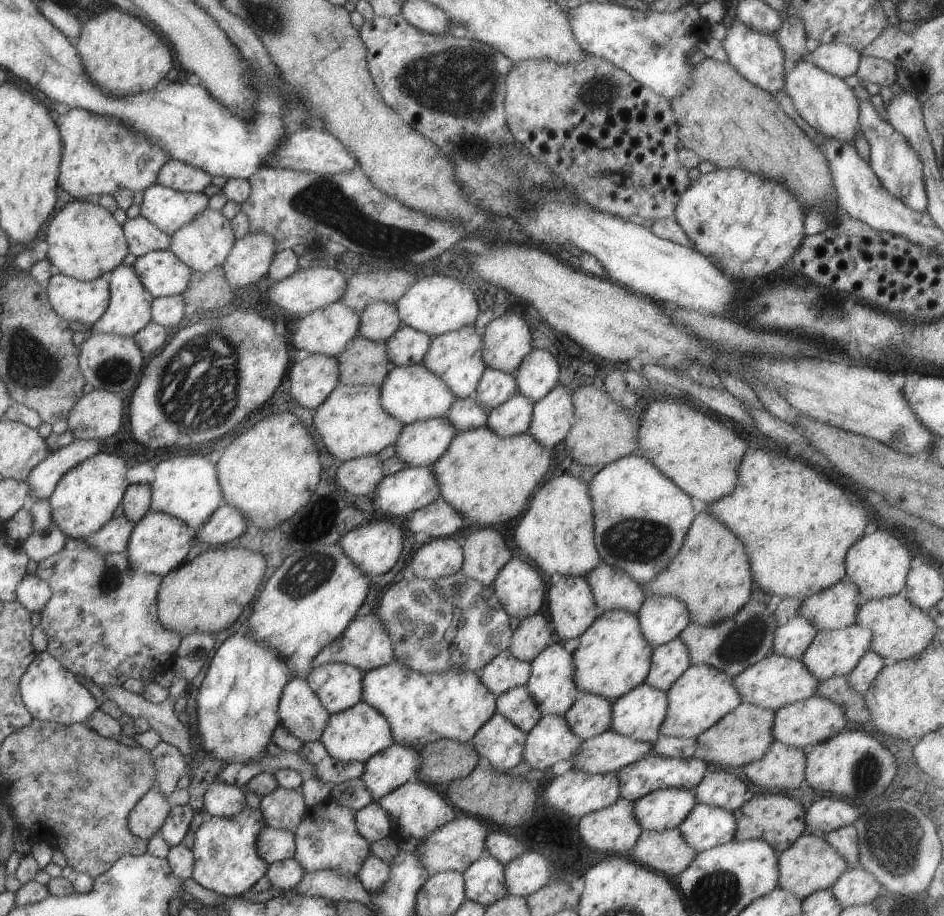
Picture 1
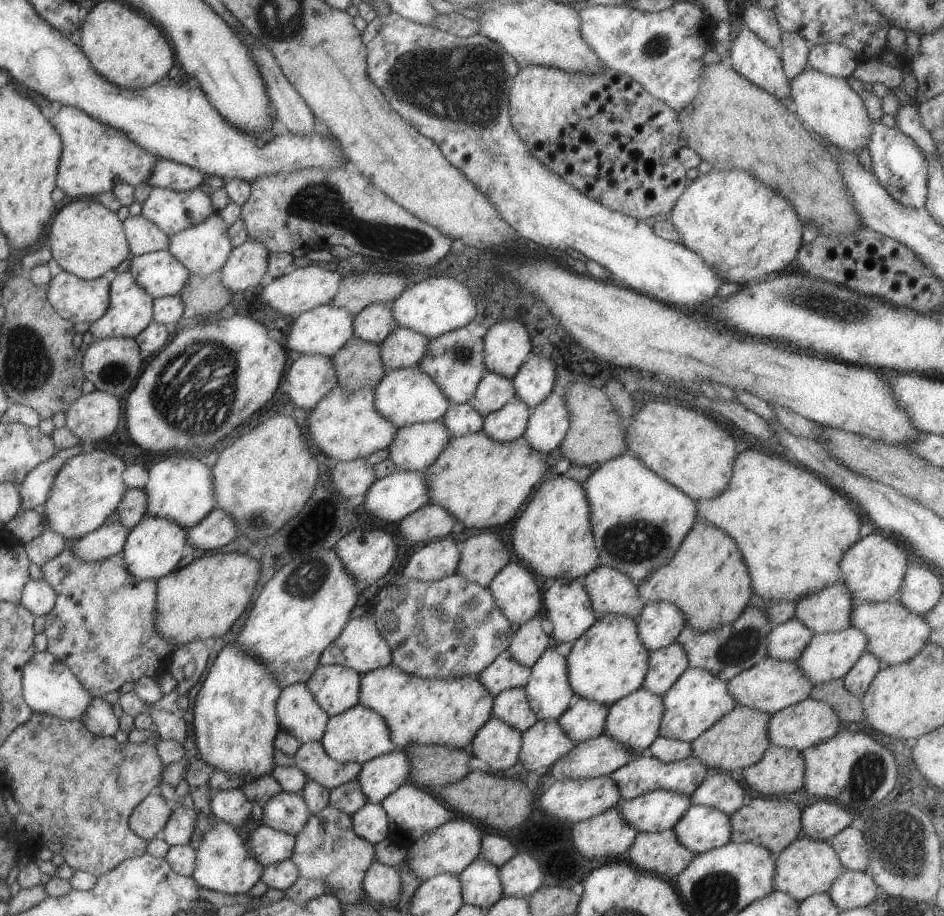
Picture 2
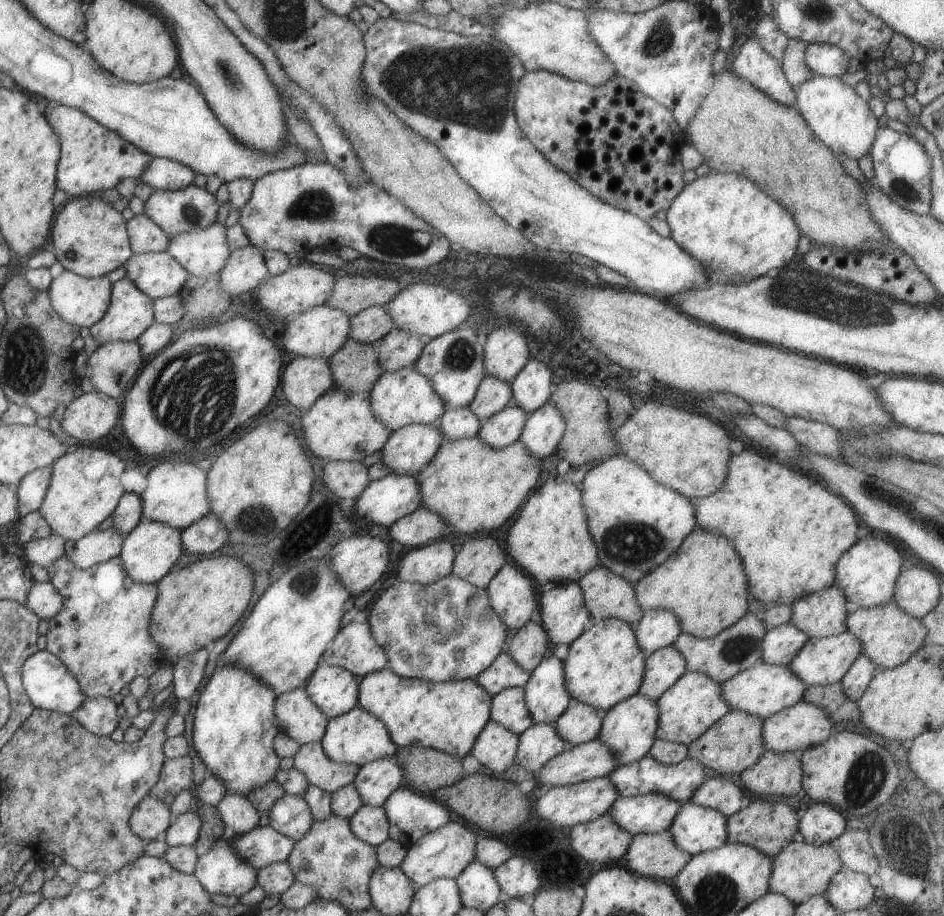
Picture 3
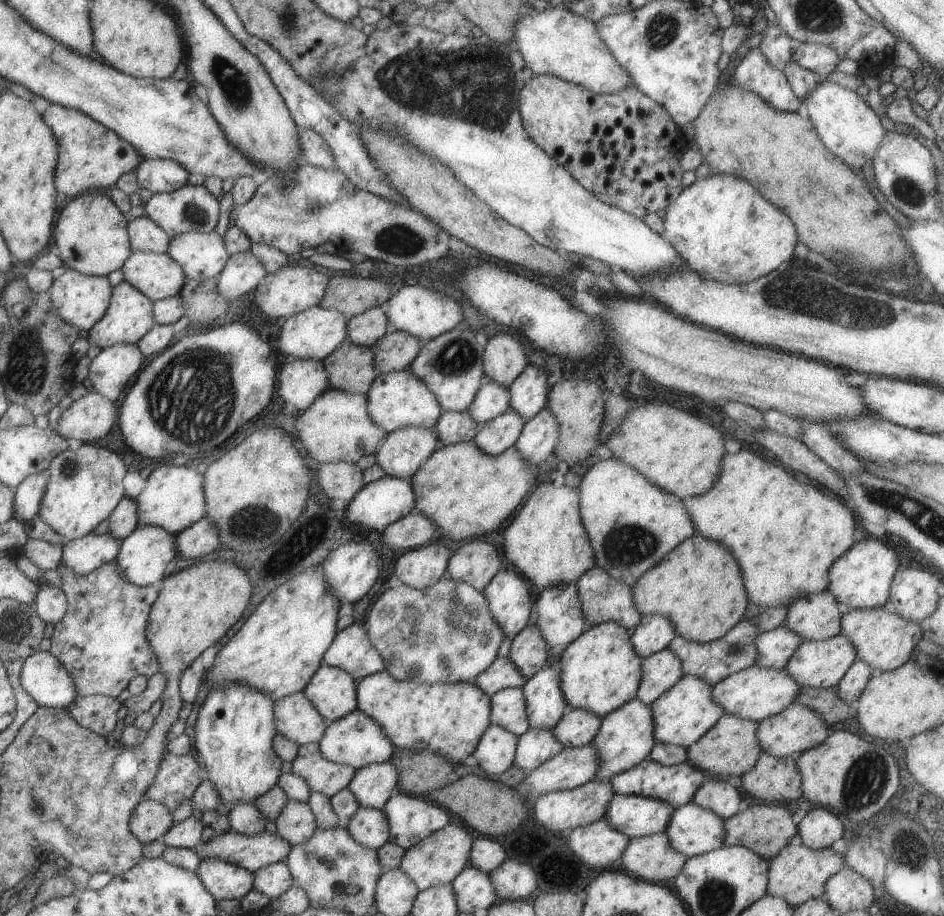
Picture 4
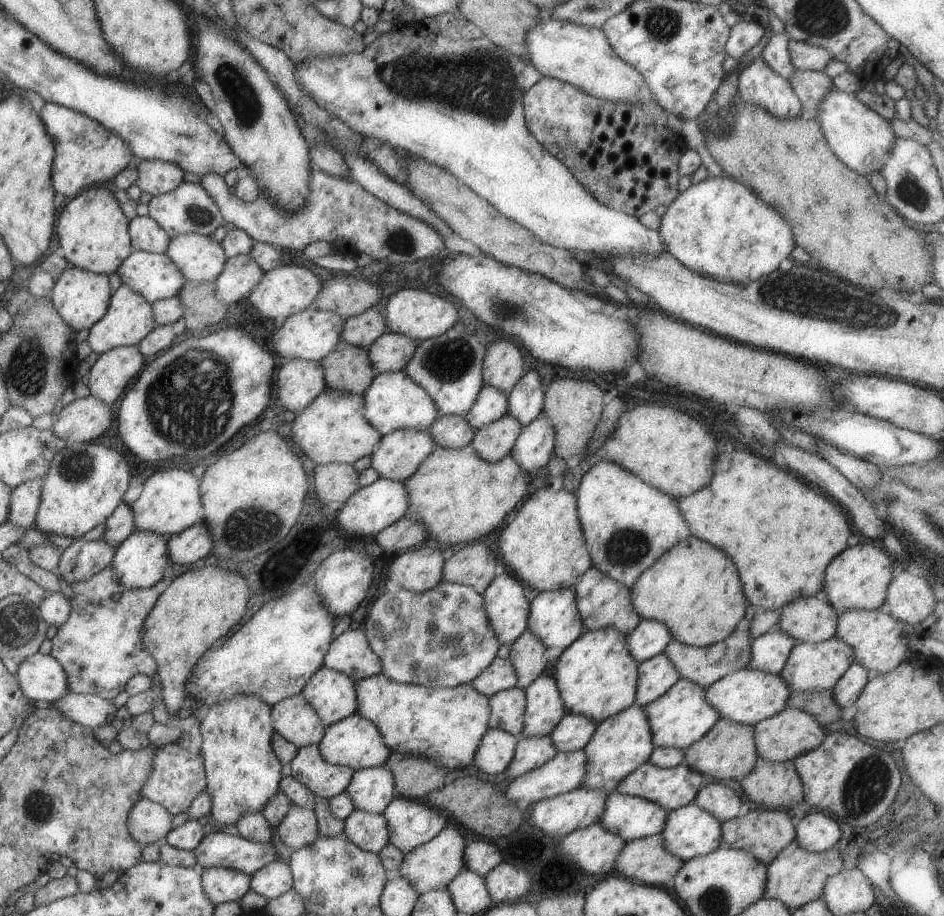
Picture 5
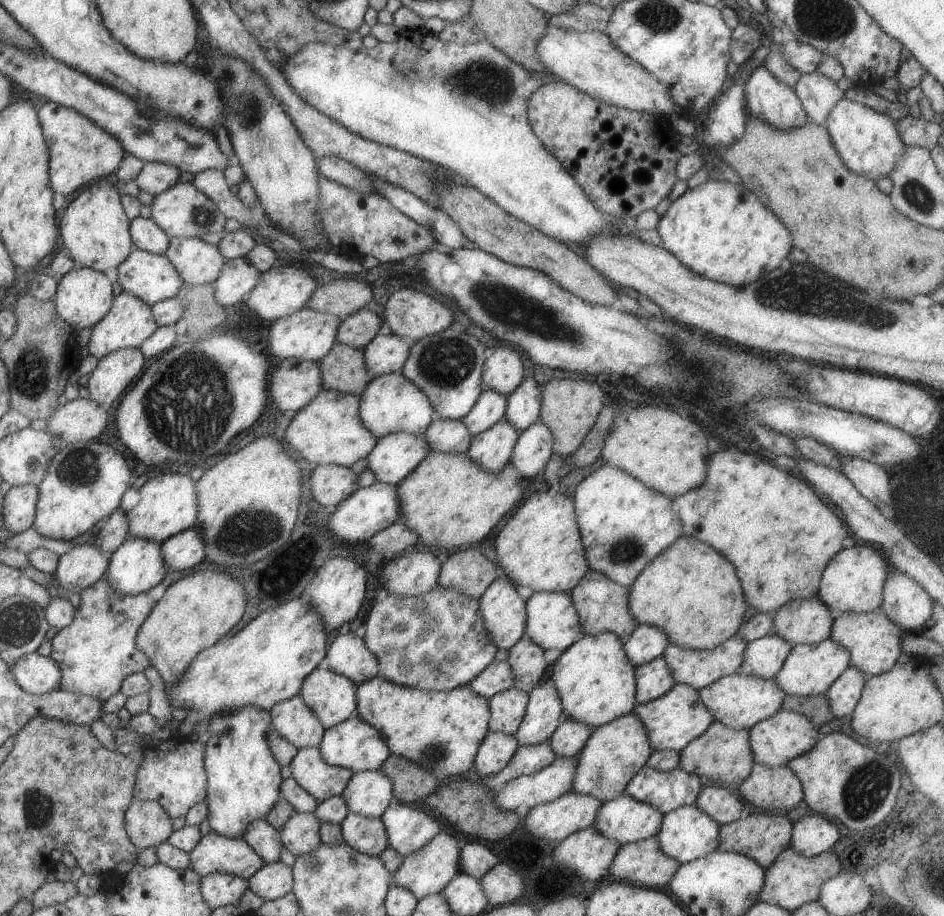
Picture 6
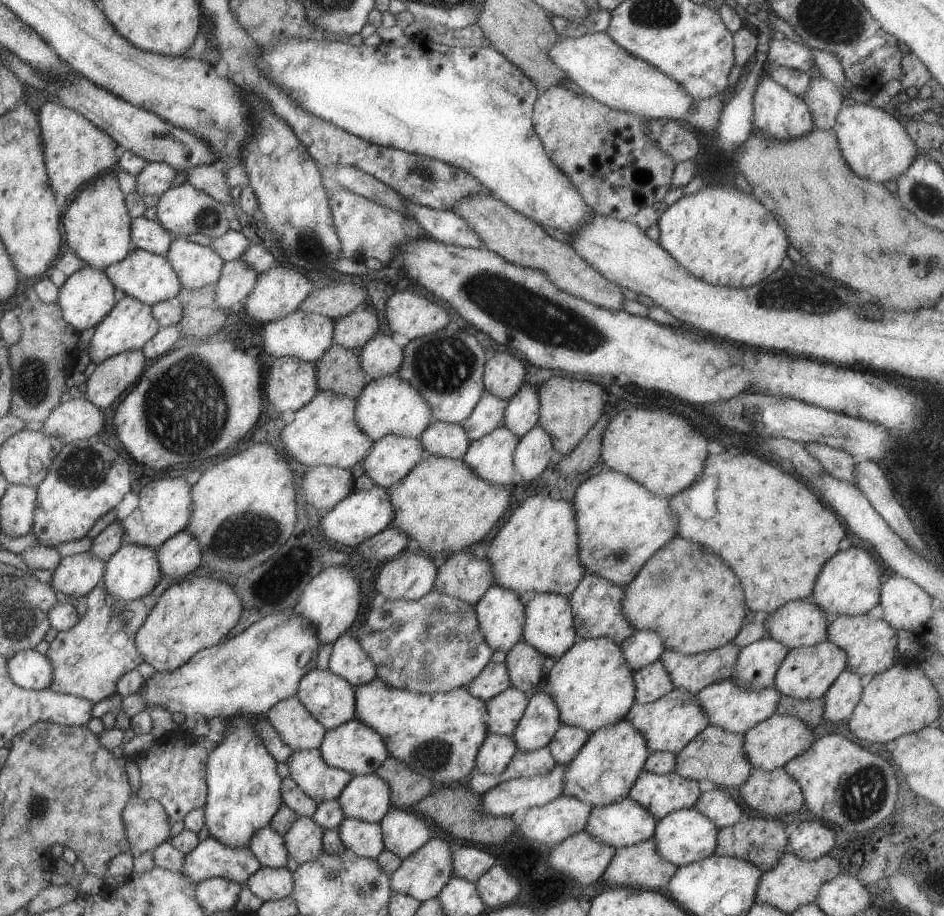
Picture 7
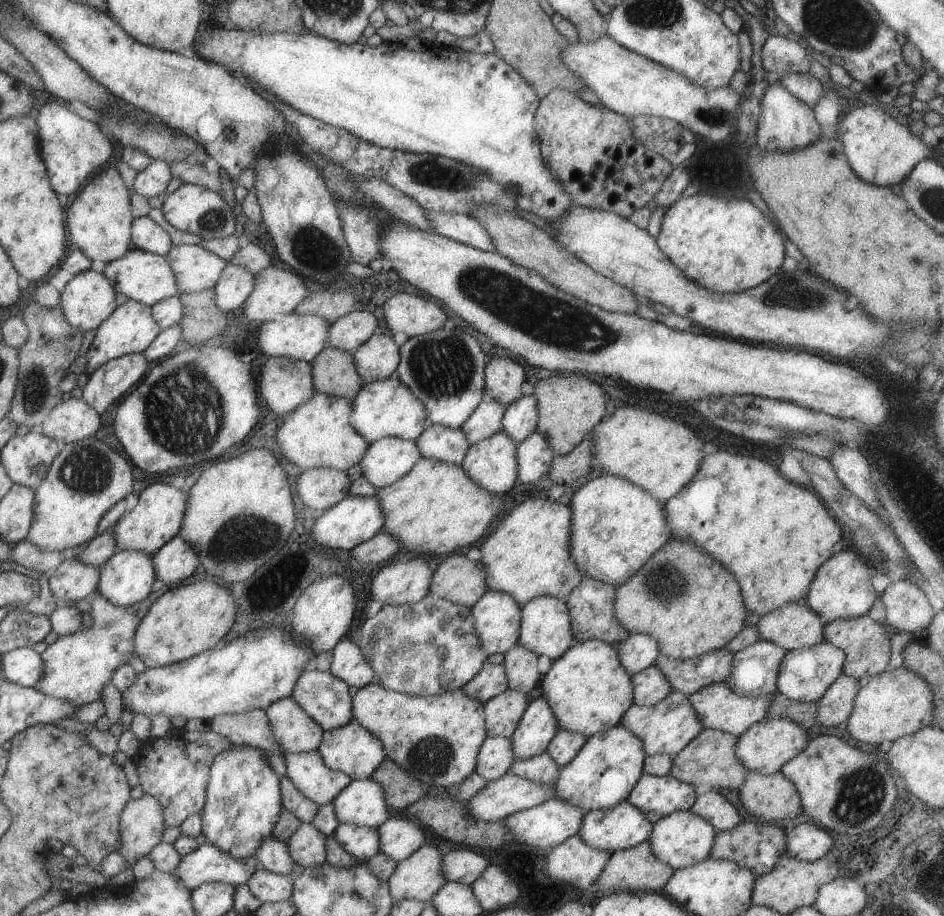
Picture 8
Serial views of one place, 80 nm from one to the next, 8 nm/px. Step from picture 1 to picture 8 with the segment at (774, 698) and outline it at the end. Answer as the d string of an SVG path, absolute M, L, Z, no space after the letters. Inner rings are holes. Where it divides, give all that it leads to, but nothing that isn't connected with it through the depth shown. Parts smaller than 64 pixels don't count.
M725 682L711 683L688 696L689 704L703 729L721 731L738 737L753 723L765 718L766 708L773 695L749 697L736 695Z

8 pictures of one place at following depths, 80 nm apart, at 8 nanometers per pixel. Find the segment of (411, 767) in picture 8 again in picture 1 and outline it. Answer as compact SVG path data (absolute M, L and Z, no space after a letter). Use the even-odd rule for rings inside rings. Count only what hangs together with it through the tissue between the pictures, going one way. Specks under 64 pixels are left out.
M397 660L365 671L362 701L381 712L394 744L421 748L445 738L468 743L485 722L494 716L496 697L472 671L449 670L441 674L414 672Z

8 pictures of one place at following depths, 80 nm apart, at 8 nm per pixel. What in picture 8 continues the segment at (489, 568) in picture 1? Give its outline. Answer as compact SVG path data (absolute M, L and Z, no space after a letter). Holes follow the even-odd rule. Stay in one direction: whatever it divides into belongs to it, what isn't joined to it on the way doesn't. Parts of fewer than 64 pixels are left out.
M463 553L461 555L451 555L436 566L432 572L428 589L429 593L468 609L470 609L487 590L486 584L484 583L484 573L482 572L482 567L479 562L470 561Z

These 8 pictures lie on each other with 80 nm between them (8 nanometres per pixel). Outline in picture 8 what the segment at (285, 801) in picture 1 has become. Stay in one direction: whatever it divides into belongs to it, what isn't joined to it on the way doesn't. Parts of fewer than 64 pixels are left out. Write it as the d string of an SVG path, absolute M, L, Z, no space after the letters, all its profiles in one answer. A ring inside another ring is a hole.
M300 823L287 844L293 862L303 869L326 862L326 836L311 823Z

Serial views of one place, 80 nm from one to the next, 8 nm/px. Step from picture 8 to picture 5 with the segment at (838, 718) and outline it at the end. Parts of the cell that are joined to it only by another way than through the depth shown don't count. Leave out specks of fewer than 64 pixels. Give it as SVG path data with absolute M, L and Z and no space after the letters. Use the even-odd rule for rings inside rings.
M853 662L831 689L833 700L843 708L853 706L861 690L870 679L870 673L857 662Z

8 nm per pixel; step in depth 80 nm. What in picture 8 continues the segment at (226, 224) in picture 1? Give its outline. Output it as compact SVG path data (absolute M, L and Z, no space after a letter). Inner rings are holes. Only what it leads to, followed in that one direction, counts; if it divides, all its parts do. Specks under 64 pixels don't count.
M172 245L166 263L175 277L177 294L212 289L226 262L197 245Z

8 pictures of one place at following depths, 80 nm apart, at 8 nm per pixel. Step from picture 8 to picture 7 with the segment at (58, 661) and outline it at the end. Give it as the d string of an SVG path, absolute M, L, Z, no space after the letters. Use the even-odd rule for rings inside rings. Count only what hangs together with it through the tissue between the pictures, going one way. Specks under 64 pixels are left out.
M100 583L91 592L86 594L86 611L79 616L79 620L66 631L57 631L55 638L48 644L47 652L44 654L51 663L52 677L48 689L57 694L68 694L87 699L93 704L115 694L115 681L124 672L129 672L141 663L142 656L137 652L134 643L134 634L143 624L148 615L147 608L141 604L139 599L122 601L111 596Z

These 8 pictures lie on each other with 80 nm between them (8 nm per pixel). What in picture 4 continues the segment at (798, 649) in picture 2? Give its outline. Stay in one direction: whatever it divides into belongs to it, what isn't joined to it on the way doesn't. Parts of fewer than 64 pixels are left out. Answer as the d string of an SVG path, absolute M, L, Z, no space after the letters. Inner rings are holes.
M784 625L771 631L759 633L755 638L757 660L754 664L761 668L782 670L795 652L795 648L802 642L803 638L799 634L791 632Z

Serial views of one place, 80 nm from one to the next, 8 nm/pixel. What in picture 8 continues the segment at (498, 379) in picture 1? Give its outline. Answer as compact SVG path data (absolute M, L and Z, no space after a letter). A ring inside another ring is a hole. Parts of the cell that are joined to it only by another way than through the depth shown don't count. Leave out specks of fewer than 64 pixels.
M483 394L477 408L473 410L469 418L460 426L467 442L472 445L501 431L503 413L503 406Z

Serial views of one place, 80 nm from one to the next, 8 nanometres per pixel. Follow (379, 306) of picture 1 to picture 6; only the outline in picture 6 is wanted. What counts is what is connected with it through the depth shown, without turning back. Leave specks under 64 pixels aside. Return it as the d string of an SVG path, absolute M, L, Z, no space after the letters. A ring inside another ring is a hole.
M371 309L357 310L340 321L336 341L362 350L384 328L382 317Z

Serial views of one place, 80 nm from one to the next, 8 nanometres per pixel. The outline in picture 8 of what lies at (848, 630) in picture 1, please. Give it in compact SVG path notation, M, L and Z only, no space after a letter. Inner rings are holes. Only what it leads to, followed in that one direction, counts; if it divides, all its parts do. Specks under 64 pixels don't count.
M825 641L802 649L785 651L781 659L776 687L779 693L800 703L816 703L826 688L842 673L845 654Z

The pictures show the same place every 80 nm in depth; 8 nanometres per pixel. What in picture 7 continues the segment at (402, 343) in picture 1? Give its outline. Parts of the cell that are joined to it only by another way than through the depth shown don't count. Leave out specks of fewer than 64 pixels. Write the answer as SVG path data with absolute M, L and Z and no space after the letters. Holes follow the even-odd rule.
M383 329L358 350L359 366L364 372L366 383L372 380L393 375L401 366L403 349Z

